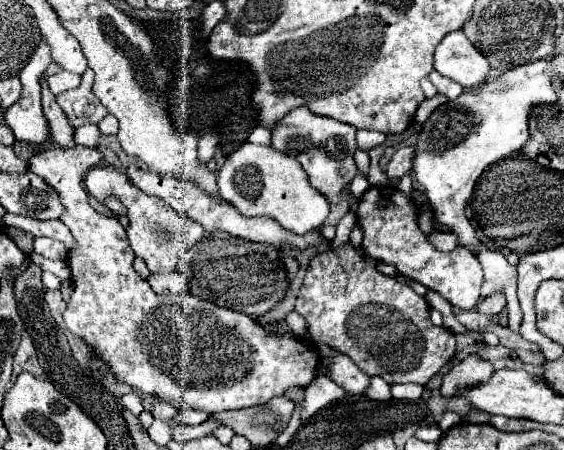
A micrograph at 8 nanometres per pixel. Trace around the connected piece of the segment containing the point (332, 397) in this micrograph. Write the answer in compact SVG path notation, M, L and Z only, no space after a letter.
M317 377L305 391L305 399L301 403L301 421L311 419L319 409L327 407L333 401L341 401L345 397L347 393L329 377Z

